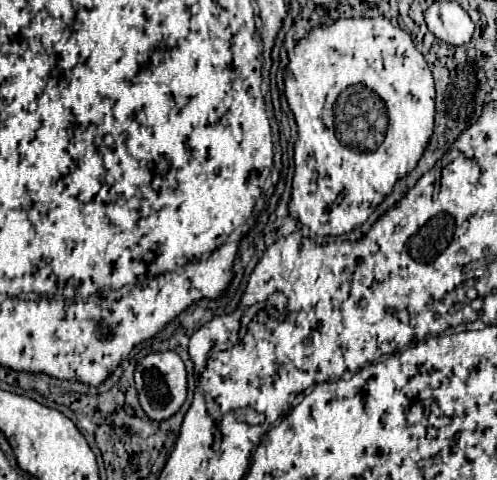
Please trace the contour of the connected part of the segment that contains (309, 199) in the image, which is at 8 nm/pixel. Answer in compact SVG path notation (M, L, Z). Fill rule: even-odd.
M343 18L333 26L313 28L309 36L299 40L299 44L289 52L289 60L291 62L285 70L285 96L299 128L289 212L315 234L339 236L361 226L375 206L393 190L397 178L417 166L433 132L433 116L436 114L433 76L423 54L413 46L411 36L385 18ZM351 84L371 88L385 104L381 104L379 118L375 122L367 122L363 142L339 144L333 130L333 104Z

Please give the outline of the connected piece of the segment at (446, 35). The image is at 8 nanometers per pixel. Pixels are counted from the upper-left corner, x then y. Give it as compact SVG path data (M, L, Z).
M433 2L425 12L425 22L439 40L453 46L469 44L475 28L457 2Z

